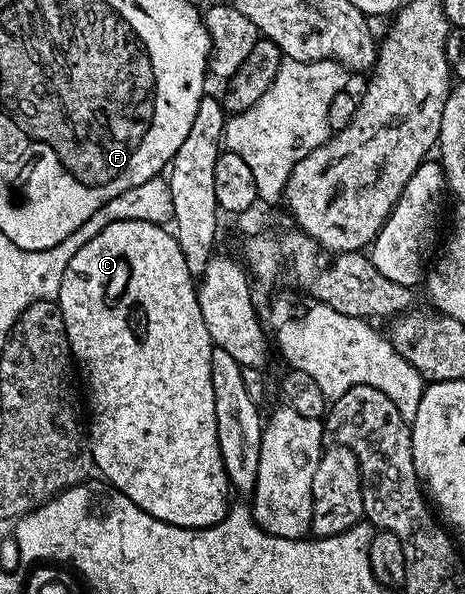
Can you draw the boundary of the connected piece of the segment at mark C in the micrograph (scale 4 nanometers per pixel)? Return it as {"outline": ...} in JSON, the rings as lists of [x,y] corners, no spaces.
{"outline":[[[114,222],[94,234],[94,238],[90,238],[90,242],[86,242],[86,246],[82,246],[78,254],[74,254],[74,258],[70,258],[70,266],[66,266],[62,274],[58,297],[72,355],[75,363],[84,367],[84,376],[88,379],[88,396],[92,399],[90,443],[95,471],[101,472],[111,487],[126,494],[126,498],[130,498],[134,506],[146,510],[146,514],[158,518],[163,524],[193,530],[214,526],[219,520],[223,520],[230,507],[230,472],[224,467],[224,459],[218,446],[218,418],[214,418],[214,382],[210,382],[210,358],[214,345],[210,330],[206,330],[206,322],[202,318],[196,289],[194,277],[186,268],[186,258],[179,249],[179,242],[167,227],[150,222]]]}

